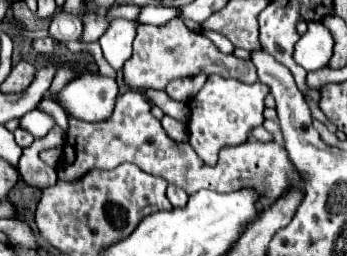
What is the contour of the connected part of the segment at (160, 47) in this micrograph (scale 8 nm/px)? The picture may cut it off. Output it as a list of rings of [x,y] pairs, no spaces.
[[[173,18],[167,24],[151,26],[143,24],[137,26],[137,36],[133,40],[133,56],[123,66],[125,84],[133,90],[165,90],[165,86],[175,78],[191,78],[199,72],[211,76],[223,76],[223,78],[235,78],[245,84],[257,82],[257,72],[253,68],[251,60],[241,60],[233,54],[223,54],[219,48],[201,32],[191,32],[181,18]]]

